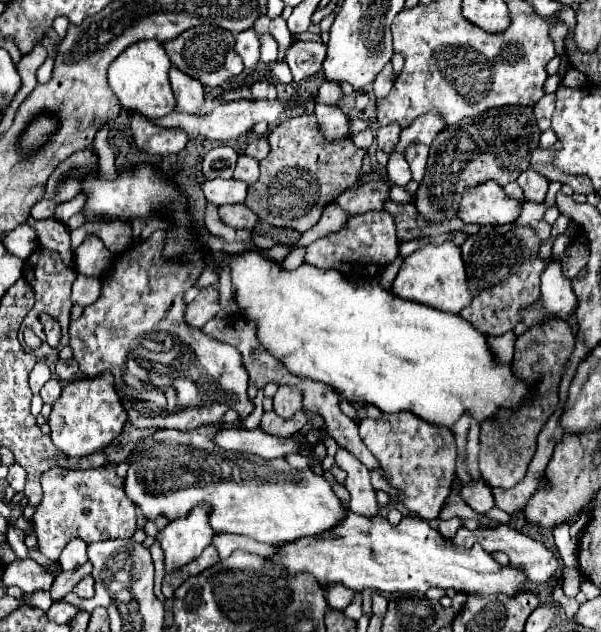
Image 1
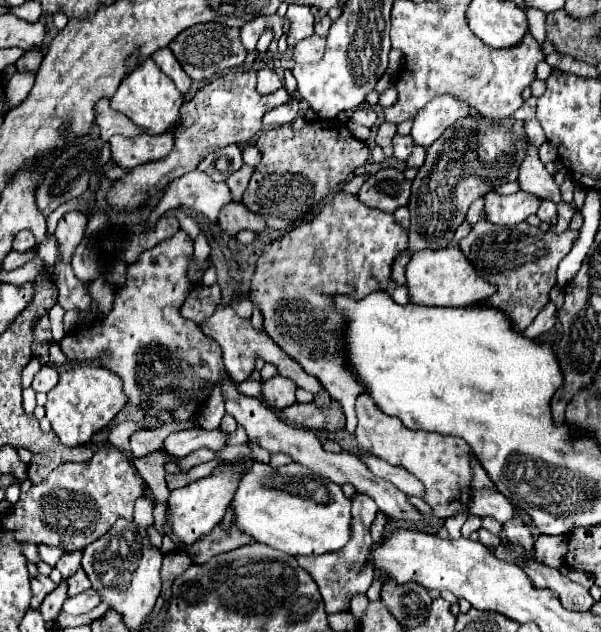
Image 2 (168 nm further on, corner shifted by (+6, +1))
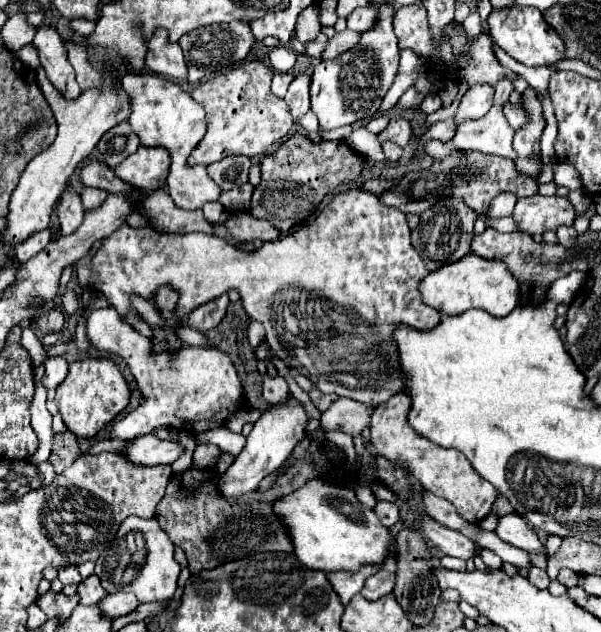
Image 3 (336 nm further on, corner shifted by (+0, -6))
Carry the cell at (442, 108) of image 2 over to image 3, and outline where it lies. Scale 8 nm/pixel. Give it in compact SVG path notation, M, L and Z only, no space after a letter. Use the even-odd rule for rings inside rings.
M474 86L474 88L470 88L462 96L460 106L458 106L456 114L454 114L456 128L464 120L478 120L478 118L482 118L492 108L492 96L494 96L494 88L492 86Z

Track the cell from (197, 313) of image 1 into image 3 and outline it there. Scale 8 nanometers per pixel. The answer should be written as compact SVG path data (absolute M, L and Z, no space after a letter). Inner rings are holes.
M222 294L210 302L206 302L206 306L198 306L198 310L192 310L188 314L188 320L186 324L190 328L196 328L196 330L202 330L202 332L208 332L212 328L216 328L224 314L226 314L226 308L228 308L228 294Z

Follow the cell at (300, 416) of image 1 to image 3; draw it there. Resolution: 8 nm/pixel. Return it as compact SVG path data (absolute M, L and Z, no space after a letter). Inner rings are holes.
M338 398L326 412L322 412L322 430L340 430L350 436L358 436L370 424L370 410L374 410L374 406L362 406L354 400Z

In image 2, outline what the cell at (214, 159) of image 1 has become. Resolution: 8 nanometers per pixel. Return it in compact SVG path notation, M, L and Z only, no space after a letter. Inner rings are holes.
M228 145L224 149L218 149L214 153L210 153L200 165L198 169L208 173L214 181L226 181L228 175L236 173L240 167L244 165L242 161L242 151L238 145Z

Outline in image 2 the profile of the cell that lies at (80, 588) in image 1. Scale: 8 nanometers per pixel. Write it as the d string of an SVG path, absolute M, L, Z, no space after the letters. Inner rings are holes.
M78 569L72 577L66 579L66 583L68 583L68 595L70 595L70 597L80 595L80 593L84 593L86 589L92 587L90 581L88 581L88 577L86 577L86 573L84 573L84 569Z

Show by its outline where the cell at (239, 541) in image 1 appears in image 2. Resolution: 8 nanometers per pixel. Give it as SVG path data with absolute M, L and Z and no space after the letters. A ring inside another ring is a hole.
M356 493L356 497L352 497L352 539L348 541L348 545L338 551L338 553L328 553L328 555L320 555L320 557L296 557L300 567L304 567L312 579L318 583L318 589L324 597L324 605L326 605L326 613L334 614L344 611L344 607L350 605L350 599L354 593L366 593L372 579L374 579L374 571L372 571L372 539L370 539L370 523L376 517L376 503L372 503L372 499L368 499L368 495L360 495Z

